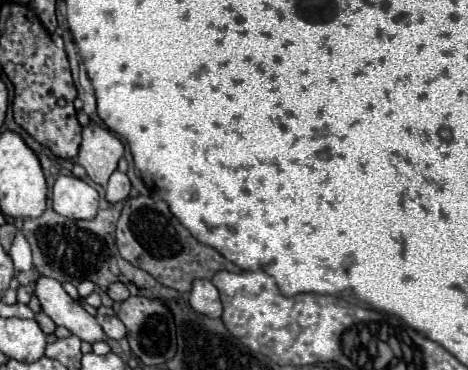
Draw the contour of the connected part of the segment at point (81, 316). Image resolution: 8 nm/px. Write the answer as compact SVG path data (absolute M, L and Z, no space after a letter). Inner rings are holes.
M40 276L34 284L34 296L40 300L42 312L48 314L56 326L68 328L72 334L76 334L80 340L86 342L98 342L106 340L98 320L90 316L78 302L74 302L60 282L54 278Z

